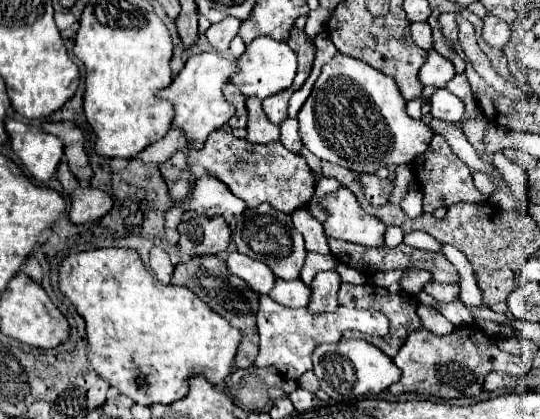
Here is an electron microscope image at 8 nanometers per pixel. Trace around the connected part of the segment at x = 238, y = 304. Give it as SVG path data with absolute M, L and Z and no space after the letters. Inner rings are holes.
M216 255L208 257L192 257L186 263L178 263L172 275L172 285L186 285L192 289L204 303L208 303L216 313L220 313L226 321L242 331L242 343L236 353L236 365L246 369L254 363L258 353L258 329L256 329L256 311L258 311L258 295L236 275L228 273L224 259Z

